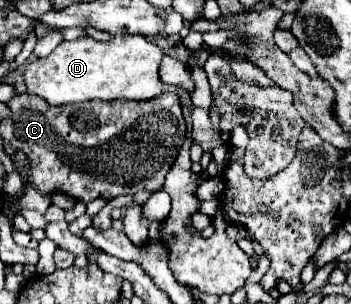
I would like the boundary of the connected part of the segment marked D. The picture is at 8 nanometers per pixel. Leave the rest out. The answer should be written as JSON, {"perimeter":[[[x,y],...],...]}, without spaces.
{"perimeter":[[[120,34],[108,42],[96,42],[90,36],[74,42],[62,42],[46,58],[36,58],[26,66],[26,94],[46,100],[50,106],[64,106],[86,100],[150,100],[162,94],[158,66],[164,50],[148,42],[144,36]]]}

